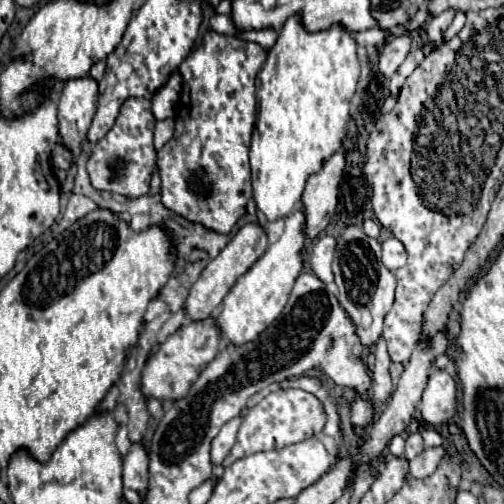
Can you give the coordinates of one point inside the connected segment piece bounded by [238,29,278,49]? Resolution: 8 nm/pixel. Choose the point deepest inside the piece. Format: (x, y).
(268, 36)

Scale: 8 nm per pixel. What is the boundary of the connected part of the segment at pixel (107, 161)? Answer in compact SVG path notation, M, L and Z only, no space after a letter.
M132 97L124 101L114 127L108 131L104 139L96 143L86 165L90 181L98 191L110 191L130 199L138 199L140 195L148 193L150 179L156 169L154 125L156 125L156 117L152 115L148 99Z

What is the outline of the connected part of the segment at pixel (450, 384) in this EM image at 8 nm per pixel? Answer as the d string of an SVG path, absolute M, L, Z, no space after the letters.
M432 371L420 401L420 411L430 425L442 425L456 413L456 383L446 371Z

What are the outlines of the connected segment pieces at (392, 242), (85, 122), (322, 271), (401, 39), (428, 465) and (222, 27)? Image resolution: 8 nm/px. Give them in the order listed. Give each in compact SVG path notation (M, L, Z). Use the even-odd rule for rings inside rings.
M390 237L382 243L382 263L390 271L396 271L406 263L406 249L396 237Z
M92 77L66 81L58 101L58 133L66 149L76 153L86 141L98 103L98 83Z
M324 235L320 237L316 243L314 243L314 249L312 249L312 259L310 259L310 265L312 265L312 271L314 275L324 281L324 283L332 283L334 281L334 275L332 275L332 257L334 257L334 237L330 235Z
M410 33L398 35L392 41L386 43L386 47L380 53L380 71L384 77L392 77L394 71L402 65L402 61L406 59L408 51L412 47L412 37Z
M434 447L434 449L424 449L418 457L414 457L412 461L408 461L408 475L406 477L414 477L414 479L424 479L428 475L432 475L440 463L440 459L444 457L446 447Z
M214 15L214 17L210 19L210 27L212 27L214 31L218 31L218 33L226 33L226 35L232 33L232 35L238 35L228 15Z

